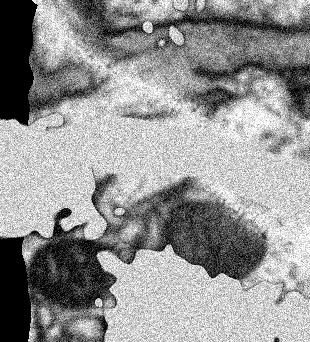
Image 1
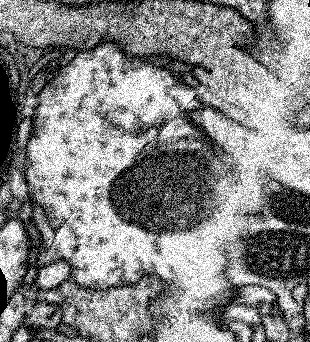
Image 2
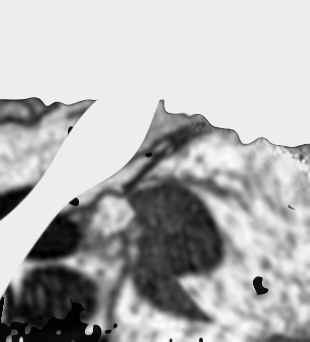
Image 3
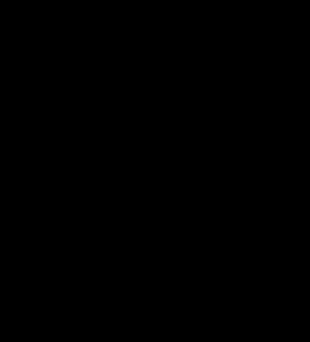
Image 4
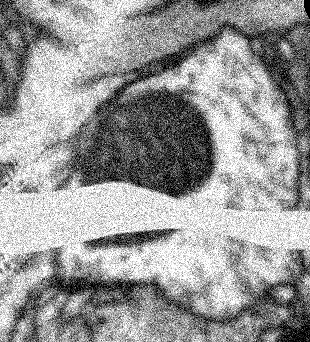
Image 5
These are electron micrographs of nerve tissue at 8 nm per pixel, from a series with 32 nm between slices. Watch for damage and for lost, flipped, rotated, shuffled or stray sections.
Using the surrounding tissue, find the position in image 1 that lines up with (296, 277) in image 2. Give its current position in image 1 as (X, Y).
(52, 298)

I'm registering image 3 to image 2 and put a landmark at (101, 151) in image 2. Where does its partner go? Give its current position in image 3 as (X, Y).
(257, 238)

